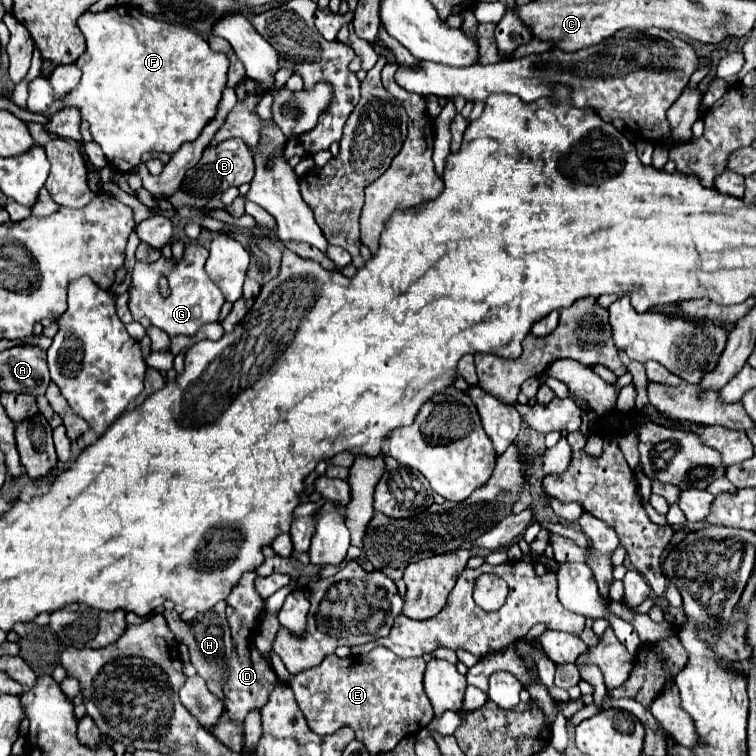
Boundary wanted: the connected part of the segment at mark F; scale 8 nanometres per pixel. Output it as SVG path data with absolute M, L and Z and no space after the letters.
M115 5L101 13L85 13L77 23L87 39L87 51L75 63L83 73L81 83L63 99L63 107L79 109L81 117L89 123L93 141L101 145L113 169L131 171L141 163L141 155L145 153L175 153L183 143L195 141L203 127L217 115L217 105L227 87L229 59L223 53L211 51L201 35L181 25L147 17L135 5Z

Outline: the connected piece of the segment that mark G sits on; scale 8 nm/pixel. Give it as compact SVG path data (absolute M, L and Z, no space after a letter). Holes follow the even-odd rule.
M189 243L185 247L183 259L177 265L173 265L173 261L165 261L163 257L157 263L135 263L133 281L129 287L129 309L133 313L133 319L139 321L141 317L147 317L151 325L163 329L169 337L175 335L193 337L201 325L219 321L225 297L221 289L217 289L217 285L205 273L207 255L209 251L205 247ZM161 277L167 277L169 281L171 295L167 299L163 299L157 291L157 283Z

